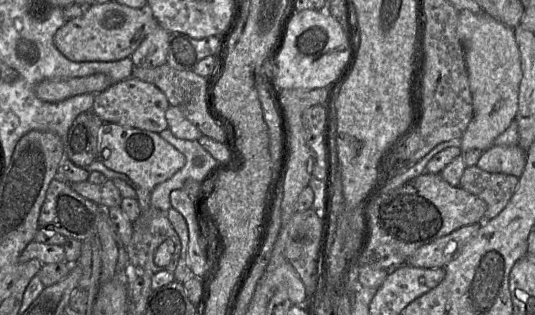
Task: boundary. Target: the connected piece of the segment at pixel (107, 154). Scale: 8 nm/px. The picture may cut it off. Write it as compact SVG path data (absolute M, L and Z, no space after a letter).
M104 122L98 131L98 160L108 169L127 175L136 186L137 200L141 214L147 213L151 207L151 193L160 183L172 177L185 164L185 156L174 146L165 141L159 133L137 128L129 128L115 123Z

